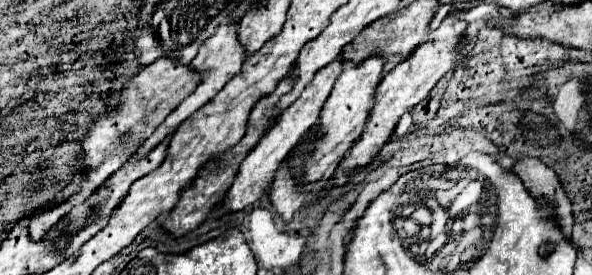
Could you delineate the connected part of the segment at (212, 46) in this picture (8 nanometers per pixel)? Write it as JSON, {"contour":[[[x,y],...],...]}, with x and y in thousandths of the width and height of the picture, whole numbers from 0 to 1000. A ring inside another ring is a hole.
{"contour":[[[383,84],[383,91],[370,98],[367,120],[363,120],[360,135],[353,135],[353,142],[340,164],[340,185],[336,185],[333,207],[326,215],[326,229],[319,236],[319,244],[326,244],[326,258],[346,265],[346,280],[340,287],[340,302],[333,309],[333,324],[262,469],[262,484],[258,484],[252,505],[245,505],[245,520],[228,549],[228,564],[231,564],[235,578],[245,571],[245,564],[248,564],[252,549],[258,549],[269,520],[275,520],[279,498],[289,498],[313,433],[319,433],[336,389],[343,389],[346,375],[353,375],[353,367],[380,316],[380,302],[383,302],[394,273],[400,273],[400,258],[407,258],[410,222],[414,222],[414,185],[407,185],[407,171],[400,171],[400,84]]]}

